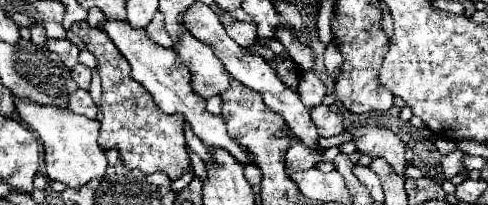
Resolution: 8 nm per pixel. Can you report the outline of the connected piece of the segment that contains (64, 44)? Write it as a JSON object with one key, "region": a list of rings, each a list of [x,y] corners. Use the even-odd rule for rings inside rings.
{"region":[[[51,39],[51,41],[47,41],[47,45],[49,45],[49,49],[51,49],[51,51],[55,51],[55,53],[59,53],[59,55],[61,55],[65,67],[73,69],[73,67],[77,65],[79,49],[75,44],[71,43],[69,39],[63,39],[63,41]]]}

